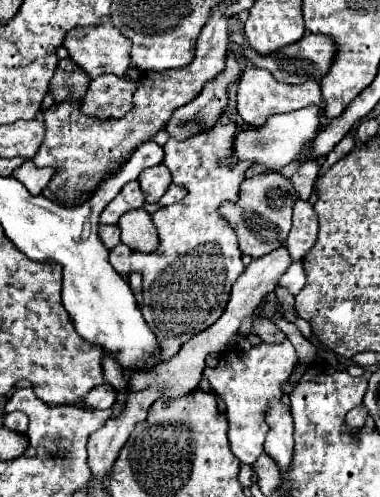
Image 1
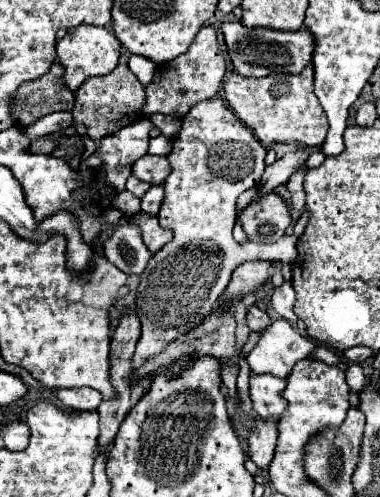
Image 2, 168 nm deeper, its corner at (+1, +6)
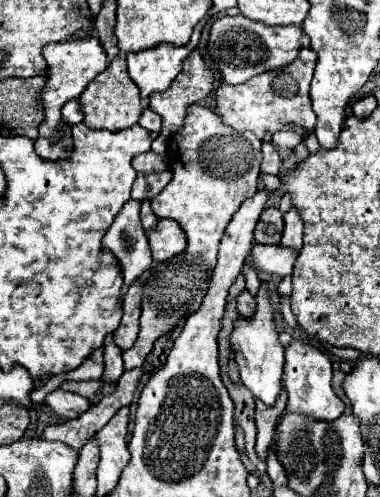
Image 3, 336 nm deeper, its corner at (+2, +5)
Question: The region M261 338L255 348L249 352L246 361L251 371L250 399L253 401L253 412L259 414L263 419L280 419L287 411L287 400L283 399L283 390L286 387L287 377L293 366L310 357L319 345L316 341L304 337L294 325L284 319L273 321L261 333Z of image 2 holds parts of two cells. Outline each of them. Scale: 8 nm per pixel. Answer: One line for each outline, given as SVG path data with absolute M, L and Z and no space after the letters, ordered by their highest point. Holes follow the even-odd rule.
M284 319L273 321L260 337L246 358L251 373L270 373L286 379L293 366L310 357L319 345L304 337L294 325Z
M250 374L250 399L253 412L263 419L280 419L287 411L287 400L283 399L283 390L287 379L274 374Z

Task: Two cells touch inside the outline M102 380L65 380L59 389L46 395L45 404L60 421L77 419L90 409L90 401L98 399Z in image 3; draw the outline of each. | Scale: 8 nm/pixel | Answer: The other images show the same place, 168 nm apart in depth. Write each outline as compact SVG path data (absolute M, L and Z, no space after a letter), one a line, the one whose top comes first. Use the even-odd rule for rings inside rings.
M65 380L61 383L60 388L62 388L64 391L76 393L76 395L82 395L88 400L98 399L100 389L102 389L102 380Z
M62 388L53 390L46 395L45 404L51 408L51 413L60 421L77 419L90 409L90 401L82 395L76 395Z

